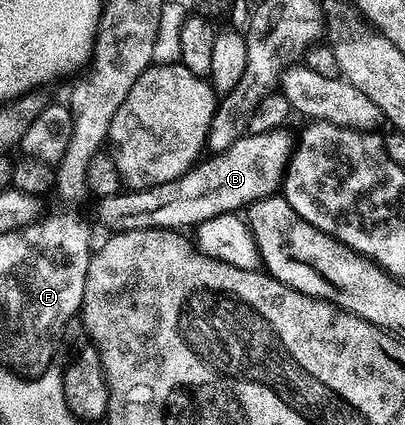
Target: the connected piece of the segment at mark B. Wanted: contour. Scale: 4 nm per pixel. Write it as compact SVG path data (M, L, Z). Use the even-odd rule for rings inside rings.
M276 132L241 134L234 146L213 155L212 161L194 166L174 182L99 197L96 212L109 233L139 228L185 230L227 212L239 213L245 206L273 195L281 187L286 164L283 159L276 160L276 138Z

